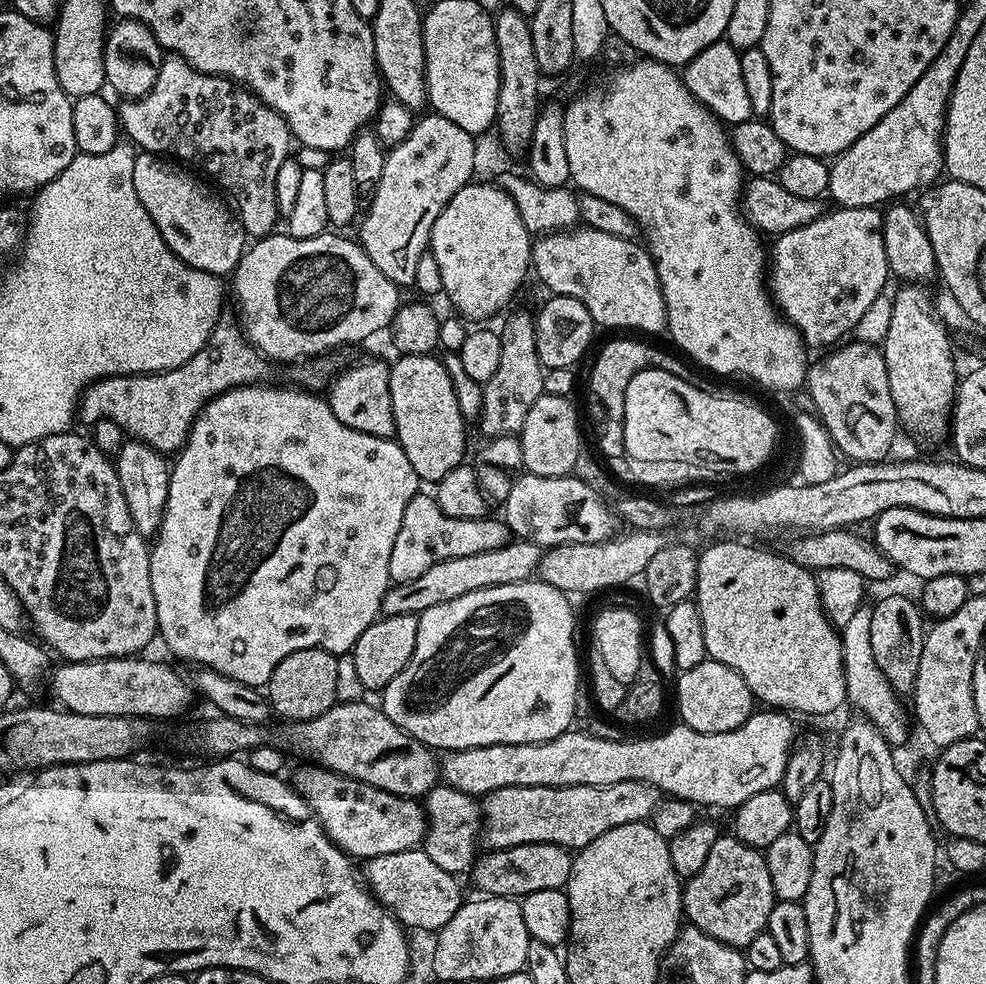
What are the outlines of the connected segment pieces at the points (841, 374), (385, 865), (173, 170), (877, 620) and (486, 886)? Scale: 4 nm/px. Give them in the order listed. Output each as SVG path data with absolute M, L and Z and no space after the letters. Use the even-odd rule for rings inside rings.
M852 342L833 349L825 355L826 358L811 363L805 389L837 451L843 457L848 456L853 463L879 463L887 457L885 455L894 442L896 428L900 424L899 416L890 393L883 351L869 342Z
M420 848L402 850L398 854L378 854L378 858L363 861L362 879L369 892L383 908L388 909L405 929L421 928L435 934L464 903L465 893L460 893L460 884L455 875L441 870Z
M137 151L134 158L134 191L138 194L138 202L146 206L154 226L158 226L158 234L162 234L166 246L178 259L192 268L221 278L227 277L235 272L244 256L244 227L233 209L203 179L195 180L191 171L183 170L188 171L157 153Z
M890 594L873 603L871 614L870 641L876 664L898 695L909 695L916 684L924 645L926 623L922 620L923 611L913 597L910 599L902 594Z
M523 844L485 853L470 869L470 877L480 894L523 898L534 894L534 890L564 888L570 878L573 853L557 844Z

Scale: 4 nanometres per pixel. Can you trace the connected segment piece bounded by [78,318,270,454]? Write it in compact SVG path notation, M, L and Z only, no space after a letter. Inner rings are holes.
M221 318L202 350L182 366L139 376L107 376L88 385L78 404L78 416L87 422L113 420L131 439L143 440L158 452L175 454L188 441L188 432L208 401L231 388L267 381L268 368L269 361L249 344L239 323Z

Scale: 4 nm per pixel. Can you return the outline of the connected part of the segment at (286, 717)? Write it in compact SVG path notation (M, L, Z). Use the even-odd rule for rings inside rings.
M322 649L298 650L278 666L268 675L266 685L266 699L271 711L281 716L281 721L295 722L297 720L309 720L318 718L318 714L326 714L332 705L337 703L337 671L338 659L335 655Z

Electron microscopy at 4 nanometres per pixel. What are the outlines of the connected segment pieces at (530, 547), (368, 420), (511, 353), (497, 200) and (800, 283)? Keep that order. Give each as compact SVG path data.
M513 539L498 550L485 550L482 554L470 554L466 558L446 558L446 562L438 562L438 566L430 566L430 570L426 570L426 574L421 574L419 578L414 578L414 582L392 584L382 598L380 611L385 616L419 616L421 612L430 610L430 606L454 602L454 598L462 598L462 594L470 594L474 590L520 584L539 569L541 555L542 549L536 544L529 540Z
M387 359L364 360L361 364L350 365L345 372L337 371L327 392L330 410L342 426L350 426L350 430L358 430L362 434L374 434L374 438L390 440L395 437L394 410L390 402L390 364Z
M516 312L504 325L499 325L502 355L498 357L498 370L484 383L482 410L478 427L484 438L516 436L530 414L530 406L544 395L544 374L536 349L536 322L533 313Z
M495 183L487 188L469 186L458 190L458 194L450 198L444 212L438 214L438 222L432 230L430 248L438 258L438 270L442 273L444 287L443 295L448 296L449 302L461 312L457 313L465 321L491 321L488 319L496 311L502 311L511 302L511 296L519 290L519 284L524 280L524 268L526 272L530 264L530 242L526 239L528 238L522 226L522 218L516 213L508 195Z
M837 207L836 212L825 211L823 215L817 217L816 220L810 222L806 226L800 226L797 229L790 230L789 233L783 233L781 236L775 237L774 243L770 248L770 291L776 306L780 310L780 315L784 319L792 323L800 332L800 336L809 349L824 348L831 349L833 346L839 345L845 339L844 335L855 333L856 327L862 320L862 316L866 314L866 310L870 309L874 300L881 296L885 291L884 283L890 280L888 263L886 262L886 246L884 245L884 218L879 207L874 208L842 208Z

